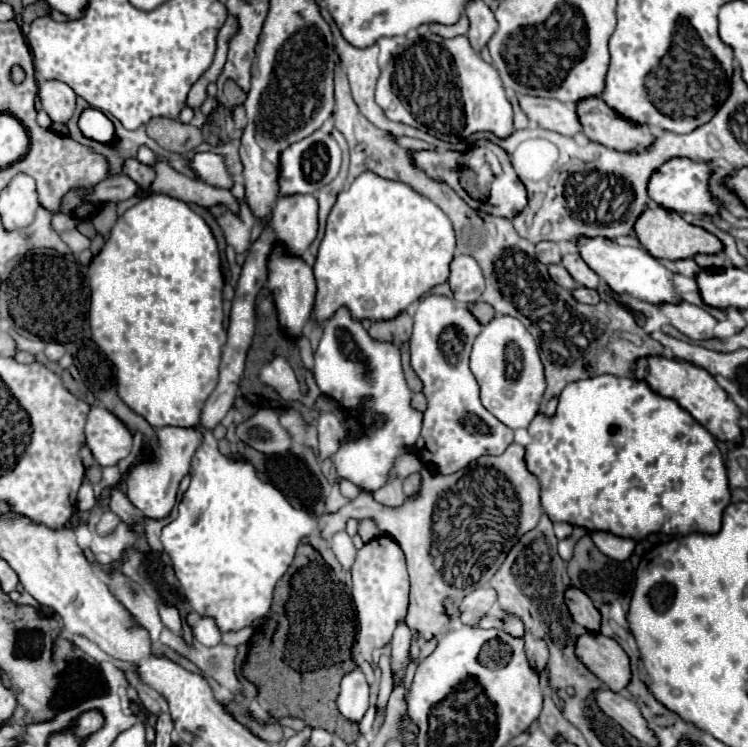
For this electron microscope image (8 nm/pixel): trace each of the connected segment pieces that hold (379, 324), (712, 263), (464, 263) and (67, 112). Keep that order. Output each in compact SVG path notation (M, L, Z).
M401 312L391 320L371 322L369 334L375 340L387 340L387 342L393 342L393 344L401 346L403 342L409 340L411 330L413 330L413 318L407 312Z
M719 252L719 254L697 254L695 262L701 268L727 268L729 266L729 258L723 252Z
M455 254L451 262L449 284L453 290L453 298L461 304L481 300L481 294L485 290L485 278L479 264L465 254Z
M47 80L39 84L39 98L43 104L43 110L49 114L53 122L67 124L75 112L77 94L63 82Z

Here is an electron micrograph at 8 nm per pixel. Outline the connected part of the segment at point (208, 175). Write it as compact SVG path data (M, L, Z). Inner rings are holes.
M195 152L193 158L187 162L187 166L193 170L195 178L215 186L215 188L227 188L231 190L233 188L233 176L227 168L227 162L225 162L225 156L223 154L217 154L217 152Z

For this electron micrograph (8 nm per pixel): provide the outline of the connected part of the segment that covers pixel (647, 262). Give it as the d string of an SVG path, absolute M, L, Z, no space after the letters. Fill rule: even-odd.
M623 236L613 240L607 238L579 238L579 254L585 264L603 278L615 294L629 294L647 304L679 304L681 298L675 290L675 274L653 258L634 236Z

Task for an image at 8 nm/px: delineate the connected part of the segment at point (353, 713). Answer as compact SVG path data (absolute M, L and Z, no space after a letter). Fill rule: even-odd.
M355 654L355 668L347 672L341 680L341 694L337 698L337 708L347 720L359 722L367 706L369 706L369 684Z

